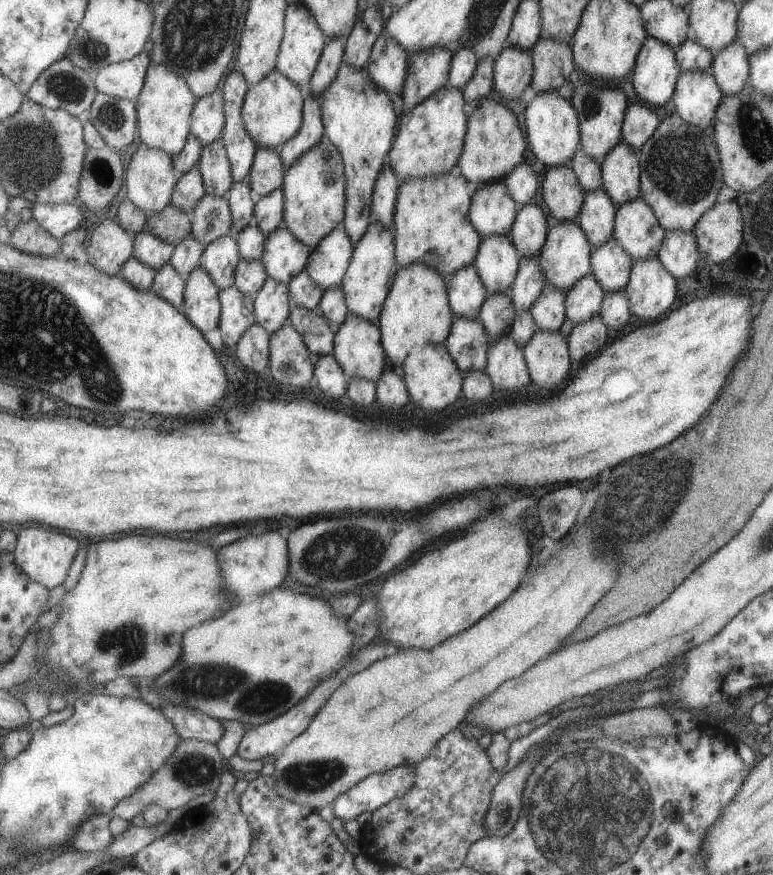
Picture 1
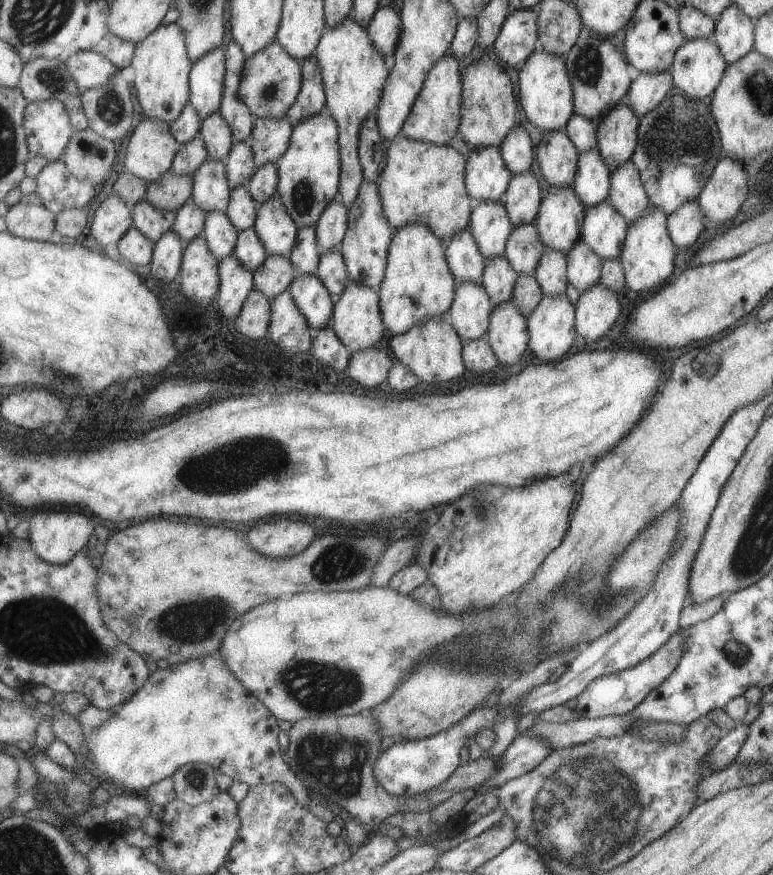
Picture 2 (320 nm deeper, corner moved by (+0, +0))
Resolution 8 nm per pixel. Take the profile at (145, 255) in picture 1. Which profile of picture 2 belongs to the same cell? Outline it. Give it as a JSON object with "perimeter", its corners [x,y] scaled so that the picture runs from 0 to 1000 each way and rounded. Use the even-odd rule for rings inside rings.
{"perimeter":[[[185,226],[171,235],[168,246],[171,258],[198,279],[204,272],[208,272],[212,265],[223,261],[228,242],[206,240],[195,235],[189,226]]]}

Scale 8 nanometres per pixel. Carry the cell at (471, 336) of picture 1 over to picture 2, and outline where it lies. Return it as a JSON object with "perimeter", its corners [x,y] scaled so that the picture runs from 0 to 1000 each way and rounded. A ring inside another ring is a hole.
{"perimeter":[[[590,321],[577,362],[602,392],[627,384],[636,351],[631,336],[621,323]]]}

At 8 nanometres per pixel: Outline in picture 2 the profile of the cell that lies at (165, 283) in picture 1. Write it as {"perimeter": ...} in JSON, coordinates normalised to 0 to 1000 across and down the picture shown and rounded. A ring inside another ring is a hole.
{"perimeter":[[[221,261],[197,279],[193,313],[211,322],[224,320],[233,307],[237,277]]]}

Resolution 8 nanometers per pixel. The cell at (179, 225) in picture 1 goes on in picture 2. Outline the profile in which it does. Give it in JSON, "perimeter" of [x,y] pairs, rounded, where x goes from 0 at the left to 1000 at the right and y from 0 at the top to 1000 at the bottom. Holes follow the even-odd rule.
{"perimeter":[[[221,194],[189,210],[188,226],[206,240],[228,242],[247,224],[248,202],[230,200]]]}

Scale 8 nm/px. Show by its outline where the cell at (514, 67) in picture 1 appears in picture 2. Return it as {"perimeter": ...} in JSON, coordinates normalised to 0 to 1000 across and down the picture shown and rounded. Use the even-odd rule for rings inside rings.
{"perimeter":[[[692,10],[661,11],[651,22],[636,50],[646,69],[670,79],[678,69],[696,55],[696,16]]]}

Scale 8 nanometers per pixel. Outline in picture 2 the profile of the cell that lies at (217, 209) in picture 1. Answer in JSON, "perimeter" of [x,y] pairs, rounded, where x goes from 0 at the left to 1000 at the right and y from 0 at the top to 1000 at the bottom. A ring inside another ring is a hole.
{"perimeter":[[[268,179],[247,199],[247,231],[265,245],[270,241],[292,242],[298,213],[295,211],[288,184]]]}

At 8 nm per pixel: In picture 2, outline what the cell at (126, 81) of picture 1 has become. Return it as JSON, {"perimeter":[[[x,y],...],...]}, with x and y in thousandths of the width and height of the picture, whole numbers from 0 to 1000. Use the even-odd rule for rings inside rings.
{"perimeter":[[[100,58],[80,71],[102,105],[129,99],[151,79],[129,62]]]}

